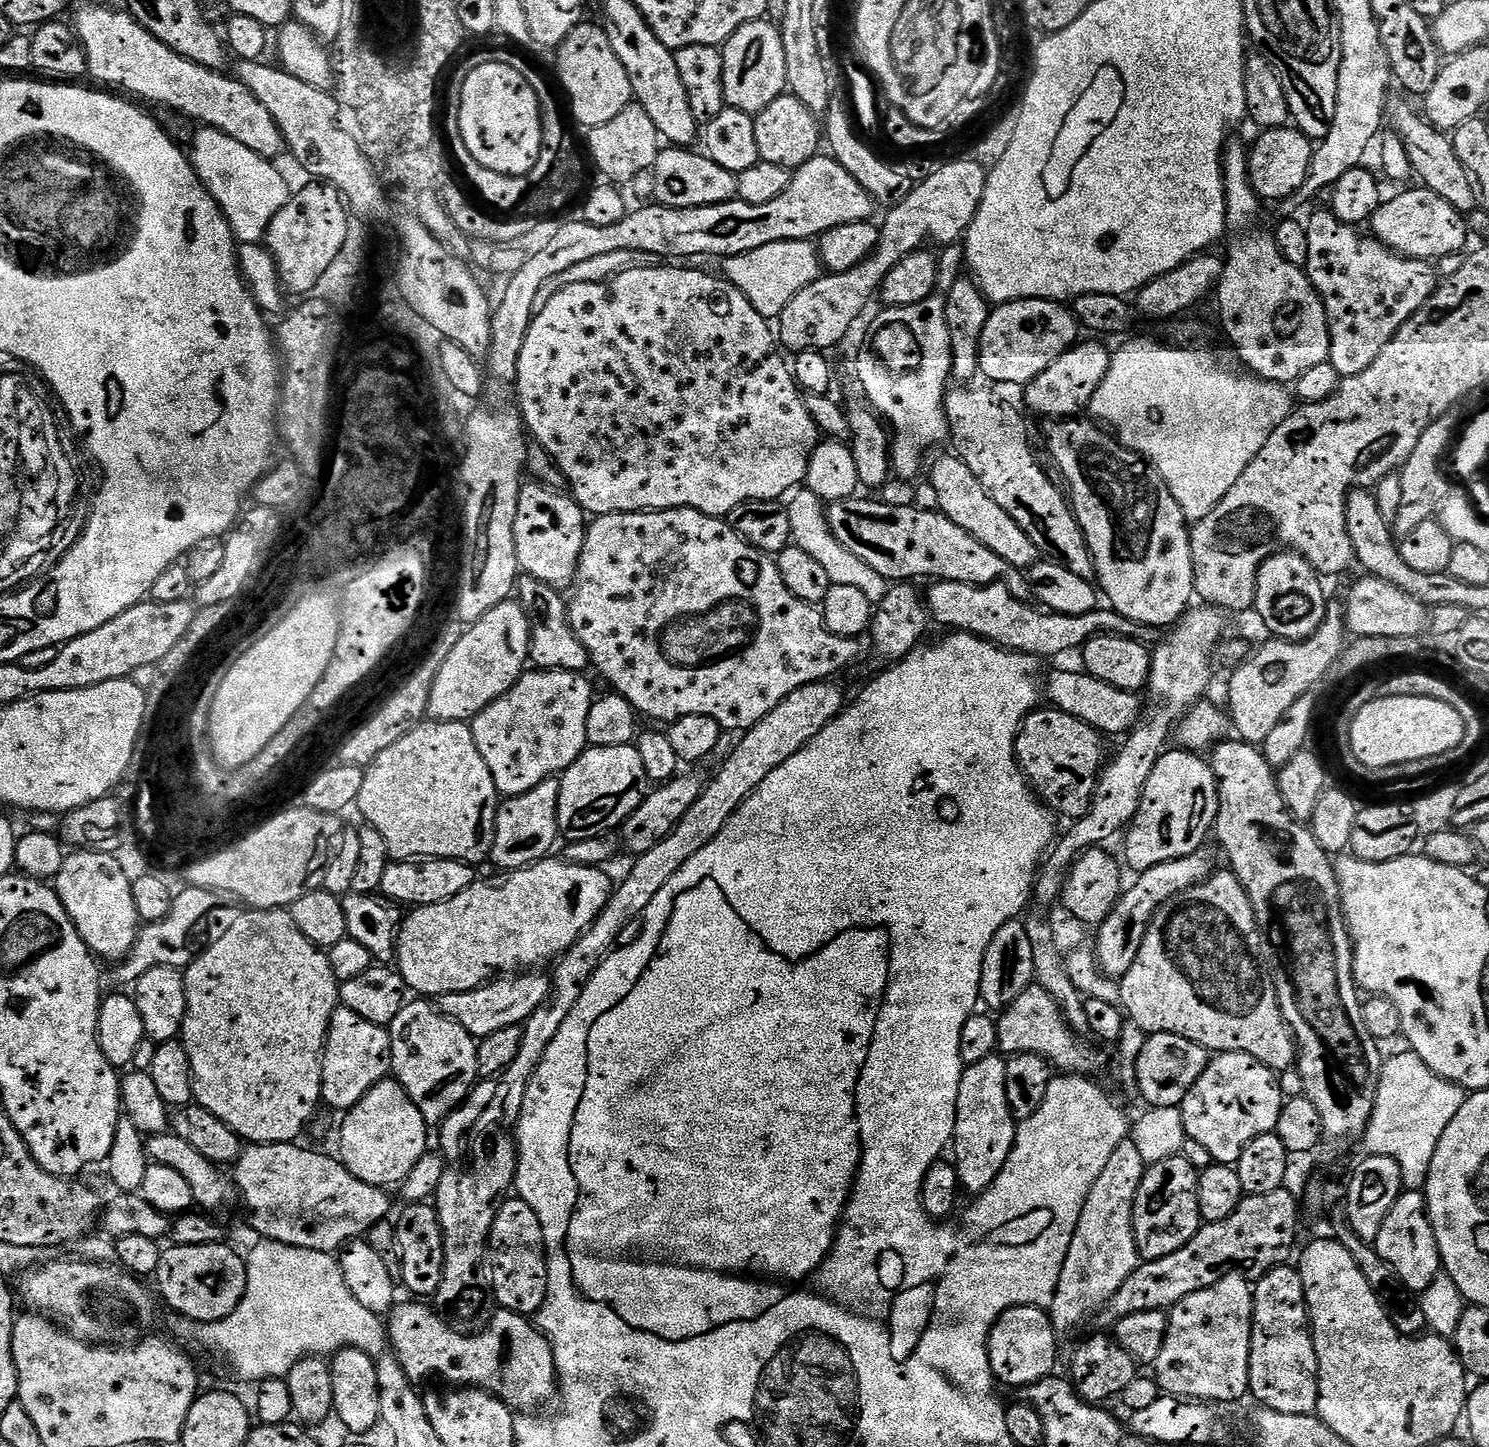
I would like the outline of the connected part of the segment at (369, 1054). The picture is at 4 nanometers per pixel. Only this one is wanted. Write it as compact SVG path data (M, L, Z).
M337 1006L330 1018L328 1037L324 1039L324 1055L320 1062L320 1098L339 1114L346 1114L378 1082L389 1079L392 1071L390 1034L382 1024L366 1022L366 1018L354 1014L354 1010Z

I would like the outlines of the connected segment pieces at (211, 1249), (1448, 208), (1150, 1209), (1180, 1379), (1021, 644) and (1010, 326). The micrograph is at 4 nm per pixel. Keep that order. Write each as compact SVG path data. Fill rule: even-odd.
M221 1242L206 1246L168 1246L161 1251L154 1284L157 1284L159 1299L164 1299L175 1315L209 1324L234 1314L246 1294L248 1265L243 1255L239 1256L226 1245Z
M1416 186L1409 192L1400 192L1383 201L1380 209L1372 215L1371 235L1400 256L1415 260L1435 262L1446 254L1464 252L1468 244L1468 224L1465 213L1455 209L1450 202L1439 197L1434 190Z
M1183 1154L1147 1165L1133 1208L1133 1232L1141 1261L1166 1258L1166 1254L1182 1250L1198 1234L1202 1227L1198 1210L1199 1181L1198 1169Z
M1235 1274L1222 1278L1218 1282L1214 1282L1214 1286L1210 1286L1206 1290L1198 1290L1194 1294L1190 1294L1186 1298L1182 1298L1182 1302L1178 1302L1170 1310L1168 1318L1168 1329L1166 1330L1166 1338L1162 1346L1162 1354L1158 1354L1154 1365L1154 1379L1160 1385L1161 1393L1170 1396L1181 1396L1183 1400L1199 1400L1201 1402L1220 1402L1216 1400L1240 1400L1243 1396L1249 1395L1248 1390L1248 1367L1250 1366L1250 1342L1252 1341L1252 1294L1254 1288L1249 1281L1242 1276Z
M938 580L926 592L926 607L931 619L945 624L948 630L969 632L981 636L992 644L999 644L1010 652L1022 652L1026 656L1060 656L1071 648L1083 649L1090 638L1111 634L1113 636L1135 637L1138 625L1127 620L1122 614L1113 612L1111 607L1100 606L1094 612L1077 616L1049 614L1031 603L1014 598L1003 584L967 584L953 580Z
M1023 300L993 307L982 330L979 375L996 384L1029 384L1050 362L1081 339L1082 329L1076 315L1052 300Z

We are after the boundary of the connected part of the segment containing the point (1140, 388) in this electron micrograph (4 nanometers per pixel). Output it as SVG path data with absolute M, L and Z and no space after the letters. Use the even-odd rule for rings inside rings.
M1132 340L1115 349L1110 370L1106 370L1106 378L1094 394L1090 412L1101 425L1111 429L1125 448L1143 456L1160 471L1184 519L1195 522L1206 518L1206 514L1210 514L1210 510L1226 498L1230 486L1242 478L1246 466L1254 462L1258 450L1266 446L1270 434L1274 434L1280 423L1294 411L1294 396L1283 384L1262 380L1252 374L1239 376L1223 368L1214 353L1196 348L1200 346L1168 344Z

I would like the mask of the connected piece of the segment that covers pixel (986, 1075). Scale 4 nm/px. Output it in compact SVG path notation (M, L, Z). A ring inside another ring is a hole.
M997 1054L982 1058L982 1062L967 1065L958 1086L958 1106L956 1107L956 1135L952 1137L951 1151L956 1151L954 1163L965 1193L985 1192L1002 1174L1006 1158L1016 1141L1018 1121L1012 1117L1010 1102L1006 1098L1007 1059Z

